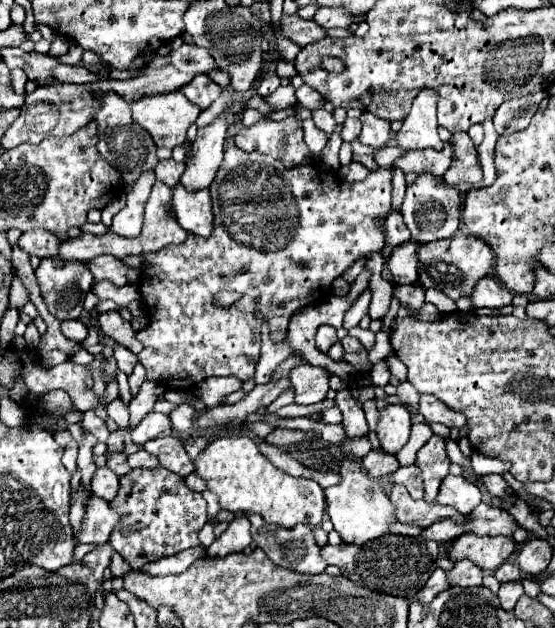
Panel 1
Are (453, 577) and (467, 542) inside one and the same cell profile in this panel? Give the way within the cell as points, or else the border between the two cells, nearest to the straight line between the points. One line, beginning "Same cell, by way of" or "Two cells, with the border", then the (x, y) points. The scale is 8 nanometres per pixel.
Two cells, with the border (455, 562), (460, 562), (460, 559), (469, 559), (486, 573)

